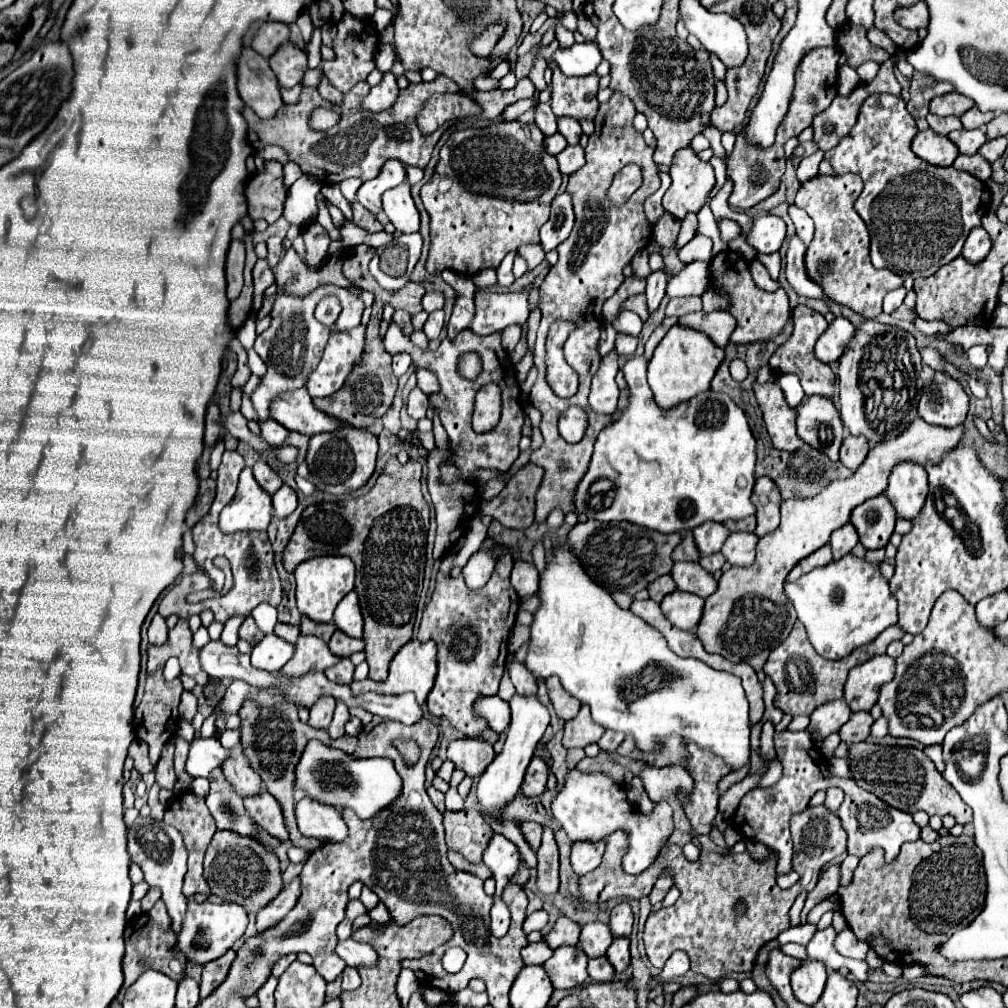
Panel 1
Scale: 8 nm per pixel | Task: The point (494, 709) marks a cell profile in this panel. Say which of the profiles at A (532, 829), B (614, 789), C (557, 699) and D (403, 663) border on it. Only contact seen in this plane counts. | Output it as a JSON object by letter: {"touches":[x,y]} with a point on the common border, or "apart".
{"A":"apart","B":"apart","C":"apart","D":"apart"}

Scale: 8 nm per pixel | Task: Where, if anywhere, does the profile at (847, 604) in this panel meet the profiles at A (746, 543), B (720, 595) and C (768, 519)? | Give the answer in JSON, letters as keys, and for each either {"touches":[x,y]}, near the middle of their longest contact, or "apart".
{"A":"apart","B":{"touches":[789,600]},"C":"apart"}

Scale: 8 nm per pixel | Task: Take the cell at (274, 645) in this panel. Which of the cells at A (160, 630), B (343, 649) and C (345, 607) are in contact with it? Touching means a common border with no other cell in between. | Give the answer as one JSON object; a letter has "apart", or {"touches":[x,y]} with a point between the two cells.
{"A":"apart","B":"apart","C":"apart"}

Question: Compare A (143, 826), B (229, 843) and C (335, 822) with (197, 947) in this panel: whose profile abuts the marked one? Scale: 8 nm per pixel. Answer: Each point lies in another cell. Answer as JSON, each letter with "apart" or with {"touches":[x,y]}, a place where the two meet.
{"A":{"touches":[184,916]},"B":{"touches":[234,902]},"C":"apart"}

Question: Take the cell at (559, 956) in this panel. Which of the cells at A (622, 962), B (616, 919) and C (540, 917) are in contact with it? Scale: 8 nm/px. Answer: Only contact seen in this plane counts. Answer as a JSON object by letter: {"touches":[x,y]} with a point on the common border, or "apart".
{"A":"apart","B":"apart","C":"apart"}

